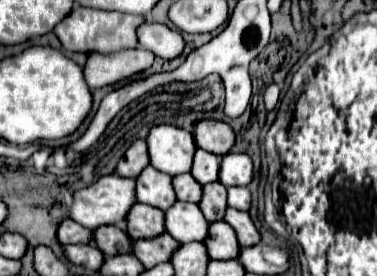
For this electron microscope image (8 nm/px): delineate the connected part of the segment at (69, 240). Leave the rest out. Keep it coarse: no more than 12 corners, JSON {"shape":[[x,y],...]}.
{"shape":[[70,218],[58,224],[60,244],[90,244],[92,230]]}

